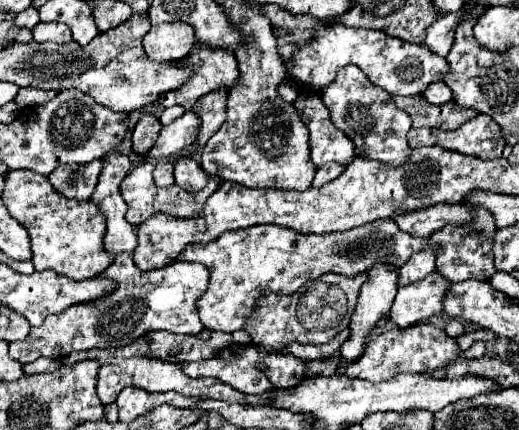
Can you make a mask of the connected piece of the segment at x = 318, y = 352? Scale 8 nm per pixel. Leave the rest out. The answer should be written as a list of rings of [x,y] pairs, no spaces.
[[[346,328],[336,334],[336,338],[332,338],[332,342],[326,342],[326,344],[300,346],[298,342],[292,342],[292,346],[288,346],[288,354],[296,354],[298,358],[304,358],[304,360],[326,360],[338,352],[338,348],[349,336],[350,329]]]

